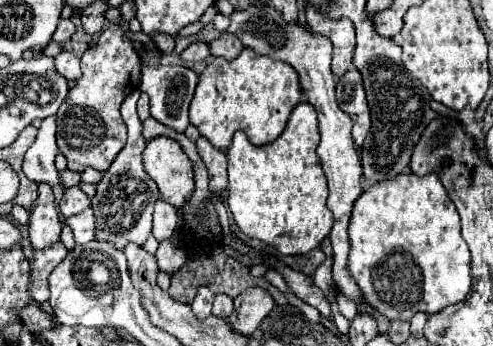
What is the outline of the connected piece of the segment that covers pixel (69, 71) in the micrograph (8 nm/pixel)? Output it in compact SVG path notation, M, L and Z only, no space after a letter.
M63 51L55 57L55 69L65 77L65 79L79 79L81 77L81 67L79 67L79 57L73 51Z

